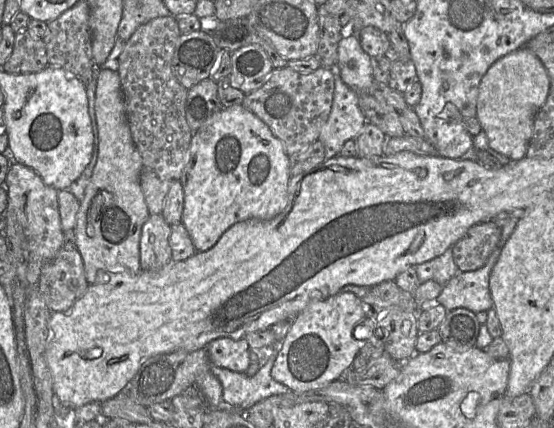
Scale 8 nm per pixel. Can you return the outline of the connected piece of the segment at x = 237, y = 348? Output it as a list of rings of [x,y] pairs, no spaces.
[[[217,338],[207,345],[206,350],[212,365],[239,373],[246,373],[249,368],[250,346],[244,338]]]

